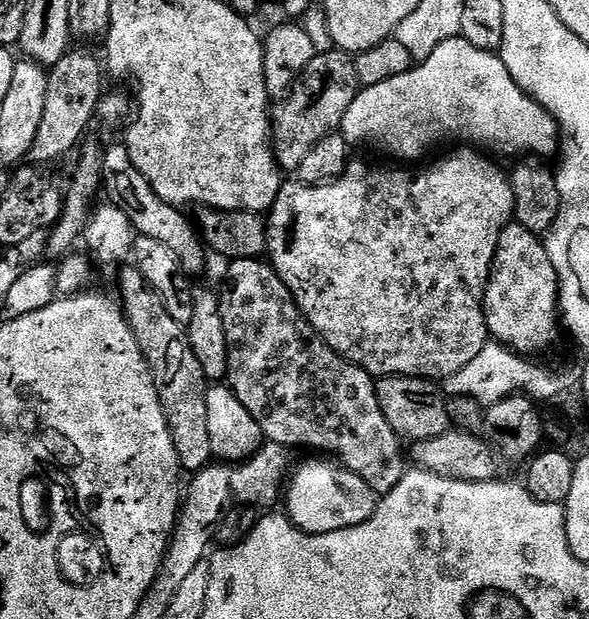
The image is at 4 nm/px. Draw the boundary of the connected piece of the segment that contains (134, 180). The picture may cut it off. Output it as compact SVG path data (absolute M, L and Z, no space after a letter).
M118 144L118 146L108 147L104 152L101 151L100 186L104 194L106 190L107 196L110 197L107 198L109 205L120 208L124 216L128 216L130 229L135 235L143 234L151 240L160 240L160 244L164 244L172 252L172 256L176 256L180 268L187 276L205 272L208 250L195 223L191 219L189 222L182 215L185 213L179 207L169 206L167 202L156 196L156 192L152 192L148 180L144 180L144 176L140 176L140 172L137 171L136 164L132 164L126 145Z

